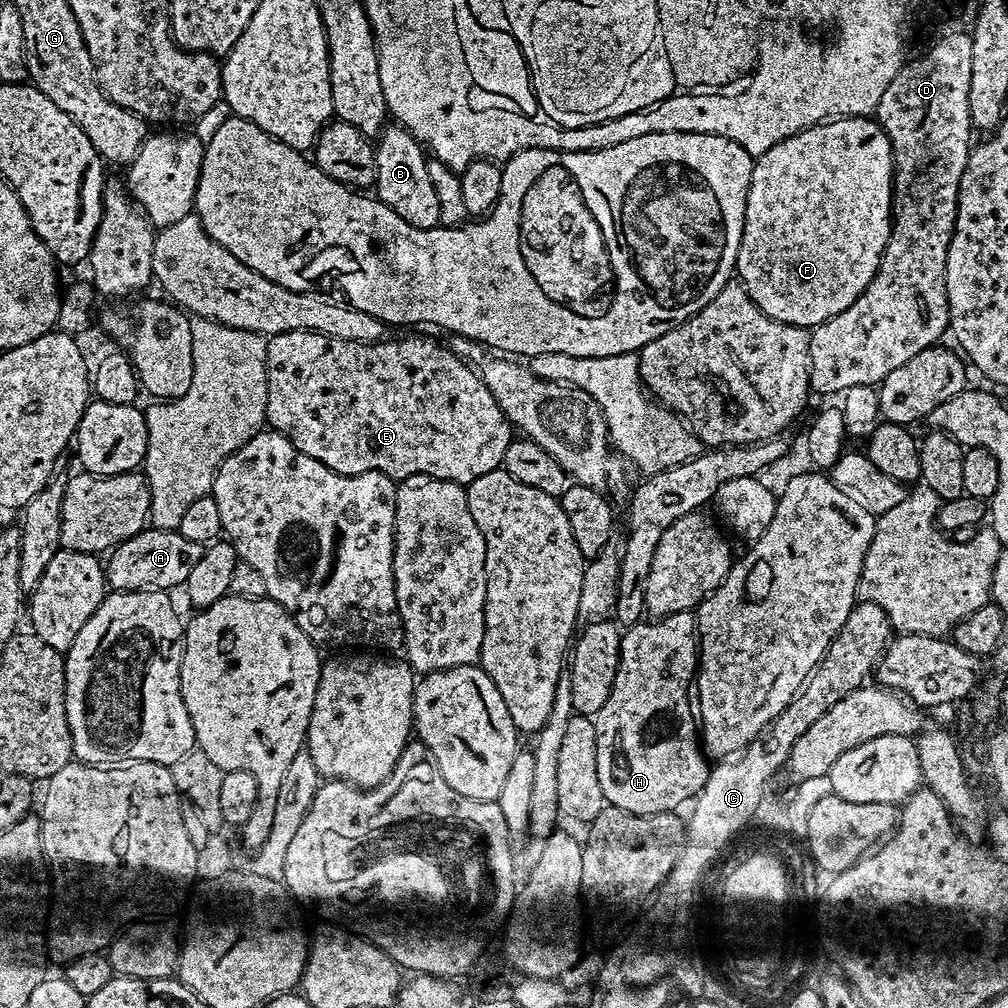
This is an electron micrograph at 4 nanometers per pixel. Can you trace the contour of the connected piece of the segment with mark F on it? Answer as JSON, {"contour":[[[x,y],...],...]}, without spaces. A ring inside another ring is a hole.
{"contour":[[[841,116],[802,129],[798,134],[770,146],[766,154],[755,157],[750,178],[750,190],[744,215],[742,242],[736,255],[736,271],[739,283],[754,298],[754,302],[770,318],[783,324],[793,324],[809,330],[816,325],[842,314],[859,296],[874,278],[880,265],[882,254],[886,250],[886,242],[892,229],[892,147],[890,138],[885,134],[875,119],[866,116]]]}

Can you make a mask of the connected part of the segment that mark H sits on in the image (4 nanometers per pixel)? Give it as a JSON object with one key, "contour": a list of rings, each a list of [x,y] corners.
{"contour":[[[675,612],[649,621],[649,624],[641,622],[623,629],[614,686],[610,686],[606,706],[602,706],[594,717],[598,738],[598,783],[602,785],[602,794],[609,805],[636,815],[676,812],[679,804],[694,801],[706,786],[710,769],[690,695],[698,671],[696,617],[692,612]]]}

